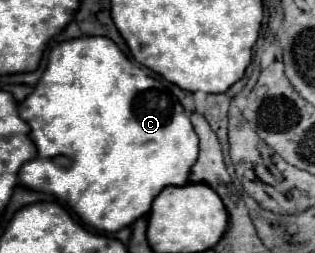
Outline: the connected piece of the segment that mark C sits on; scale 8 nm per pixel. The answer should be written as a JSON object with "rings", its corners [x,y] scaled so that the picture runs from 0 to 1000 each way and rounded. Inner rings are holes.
{"rings":[[[235,150],[235,158],[210,158],[197,174],[184,174],[178,190],[165,190],[159,229],[152,229],[152,269],[140,277],[127,324],[114,332],[108,364],[63,411],[63,466],[95,498],[95,545],[108,553],[114,585],[121,585],[121,617],[95,640],[83,640],[63,664],[63,719],[95,743],[95,751],[121,751],[121,759],[146,759],[146,767],[171,767],[178,783],[190,783],[197,798],[210,798],[229,838],[241,854],[260,862],[260,877],[298,909],[317,917],[375,917],[400,893],[413,893],[425,870],[463,854],[483,822],[483,791],[527,743],[527,735],[590,735],[597,727],[597,696],[610,656],[629,632],[629,538],[603,490],[597,451],[584,443],[578,411],[565,403],[565,387],[527,356],[514,340],[514,324],[502,324],[495,308],[483,308],[470,292],[463,269],[438,261],[432,245],[419,245],[349,150]],[[171,617],[210,617],[222,625],[222,656],[190,656],[178,648],[165,625]]]}

